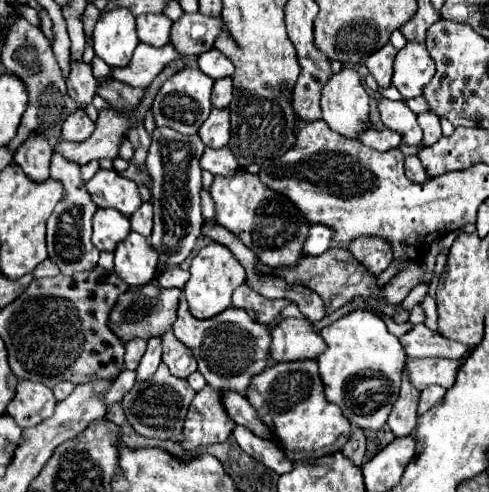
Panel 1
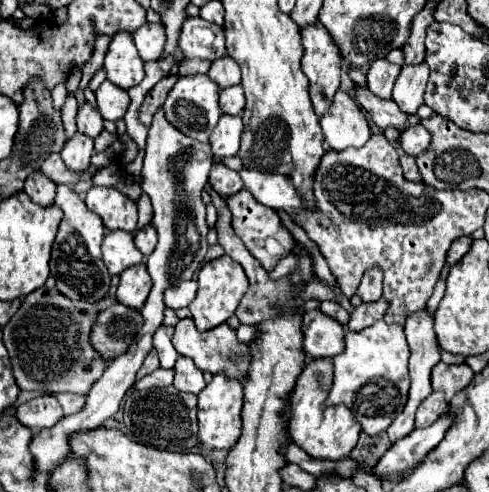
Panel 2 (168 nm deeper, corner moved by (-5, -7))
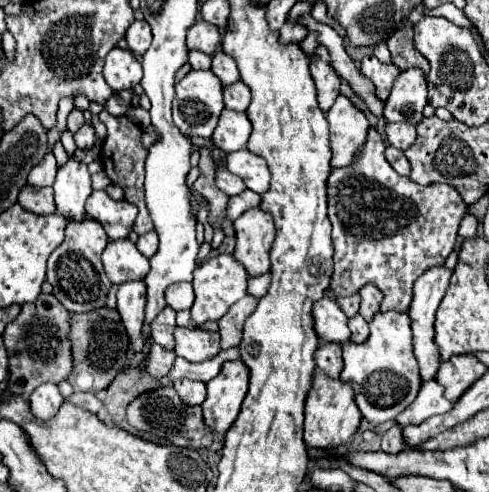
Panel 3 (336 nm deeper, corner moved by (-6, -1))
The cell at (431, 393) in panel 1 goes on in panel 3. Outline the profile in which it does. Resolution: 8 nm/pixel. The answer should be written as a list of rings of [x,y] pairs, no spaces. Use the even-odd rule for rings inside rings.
[[[436,380],[422,384],[416,400],[396,416],[396,424],[400,424],[400,426],[422,424],[424,420],[428,420],[436,414],[444,414],[444,412],[452,410],[454,404],[450,400],[446,400],[442,392],[444,392],[444,388]]]

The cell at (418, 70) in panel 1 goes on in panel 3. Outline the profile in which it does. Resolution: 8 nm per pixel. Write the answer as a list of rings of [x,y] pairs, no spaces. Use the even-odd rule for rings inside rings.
[[[406,70],[396,78],[390,96],[384,102],[382,116],[386,118],[386,122],[408,122],[416,126],[424,118],[422,110],[426,104],[428,94],[422,72]]]

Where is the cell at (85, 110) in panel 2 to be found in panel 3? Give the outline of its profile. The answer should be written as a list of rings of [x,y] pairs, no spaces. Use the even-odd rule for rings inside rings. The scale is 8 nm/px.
[[[84,124],[76,134],[74,134],[74,142],[78,150],[90,150],[94,146],[94,128],[90,124]]]

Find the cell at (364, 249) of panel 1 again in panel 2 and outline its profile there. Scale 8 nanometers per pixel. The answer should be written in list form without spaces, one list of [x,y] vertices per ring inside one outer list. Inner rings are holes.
[[[373,266],[363,274],[357,294],[363,298],[363,302],[379,300],[381,298],[381,284],[383,284],[383,270],[379,266]]]

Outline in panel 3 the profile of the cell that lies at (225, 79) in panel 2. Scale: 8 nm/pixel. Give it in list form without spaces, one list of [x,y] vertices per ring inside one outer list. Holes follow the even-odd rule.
[[[218,50],[212,56],[212,72],[222,80],[224,86],[230,86],[230,84],[240,80],[240,72],[238,72],[238,66],[236,66],[234,58],[224,54],[222,50]]]

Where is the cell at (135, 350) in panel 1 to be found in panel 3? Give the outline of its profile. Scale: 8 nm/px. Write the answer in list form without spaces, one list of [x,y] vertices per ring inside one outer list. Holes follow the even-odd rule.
[[[152,344],[146,372],[152,374],[154,378],[164,378],[172,370],[174,360],[176,360],[176,354],[172,350],[166,350],[166,348],[158,346],[158,344]]]

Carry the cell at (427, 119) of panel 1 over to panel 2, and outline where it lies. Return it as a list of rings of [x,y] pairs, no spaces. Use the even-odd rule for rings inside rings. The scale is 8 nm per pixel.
[[[415,124],[415,126],[407,128],[407,132],[399,138],[399,142],[409,156],[417,156],[429,148],[431,132],[423,124]]]

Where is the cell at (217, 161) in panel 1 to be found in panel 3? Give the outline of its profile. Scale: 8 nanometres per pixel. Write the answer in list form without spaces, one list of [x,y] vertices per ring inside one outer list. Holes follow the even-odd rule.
[[[226,168],[218,170],[218,174],[216,174],[216,184],[218,184],[218,188],[224,190],[228,196],[236,196],[236,194],[242,194],[242,192],[246,190],[242,178],[230,174]]]

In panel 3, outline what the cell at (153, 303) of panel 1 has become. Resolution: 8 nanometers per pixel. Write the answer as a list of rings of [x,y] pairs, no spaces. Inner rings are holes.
[[[98,308],[86,314],[72,314],[70,316],[70,336],[72,344],[72,372],[66,378],[76,392],[100,392],[108,388],[108,384],[128,366],[126,350],[130,346],[128,334],[118,318],[118,310],[112,308]]]

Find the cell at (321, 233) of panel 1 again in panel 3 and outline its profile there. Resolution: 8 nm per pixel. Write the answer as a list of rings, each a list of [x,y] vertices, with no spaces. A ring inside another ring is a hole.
[[[264,274],[264,278],[250,278],[248,282],[248,294],[254,298],[262,298],[270,286],[270,274]]]

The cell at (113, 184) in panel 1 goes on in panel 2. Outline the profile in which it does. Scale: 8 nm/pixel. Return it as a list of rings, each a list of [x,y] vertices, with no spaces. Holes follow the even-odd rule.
[[[93,186],[87,192],[85,204],[97,212],[103,220],[103,224],[109,230],[127,230],[135,232],[137,228],[137,204],[121,194],[117,188],[105,188],[105,186]]]

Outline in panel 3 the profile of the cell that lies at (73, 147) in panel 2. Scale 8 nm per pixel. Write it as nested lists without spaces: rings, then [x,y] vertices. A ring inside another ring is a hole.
[[[70,158],[66,166],[58,170],[54,182],[54,198],[56,198],[56,212],[66,220],[80,222],[86,218],[84,204],[86,198],[92,194],[90,188],[90,172],[86,164]]]

